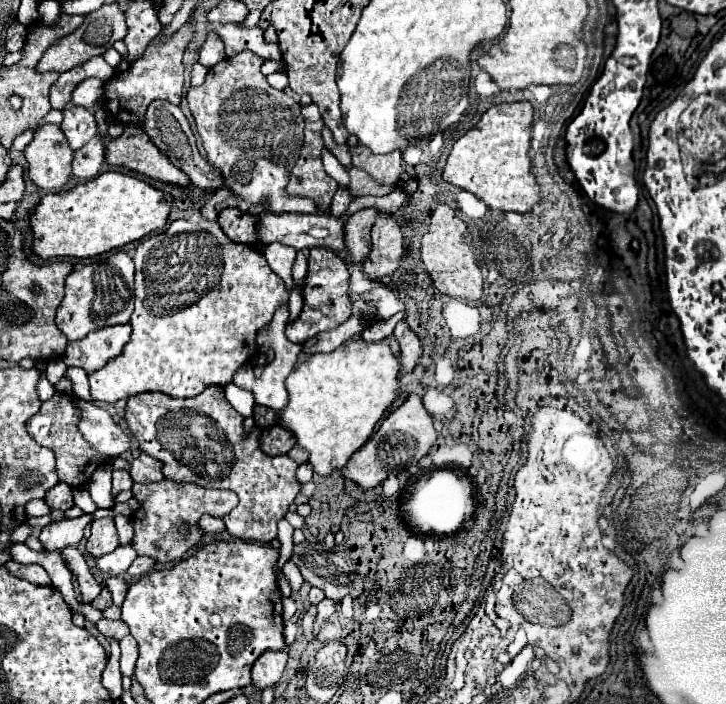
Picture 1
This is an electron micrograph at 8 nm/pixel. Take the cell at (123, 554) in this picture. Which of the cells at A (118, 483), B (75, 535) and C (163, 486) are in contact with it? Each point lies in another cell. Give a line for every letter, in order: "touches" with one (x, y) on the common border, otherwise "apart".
A: apart
B: apart
C: touches (134, 549)

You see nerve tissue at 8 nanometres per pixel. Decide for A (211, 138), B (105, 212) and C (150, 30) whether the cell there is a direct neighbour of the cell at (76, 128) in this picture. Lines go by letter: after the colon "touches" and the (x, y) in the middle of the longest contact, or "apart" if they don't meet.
A: apart
B: apart
C: apart

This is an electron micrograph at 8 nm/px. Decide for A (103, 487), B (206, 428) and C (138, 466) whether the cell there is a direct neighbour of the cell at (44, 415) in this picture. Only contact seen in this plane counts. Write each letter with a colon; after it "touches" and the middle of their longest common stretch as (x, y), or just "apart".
A: touches (93, 473)
B: apart
C: apart

